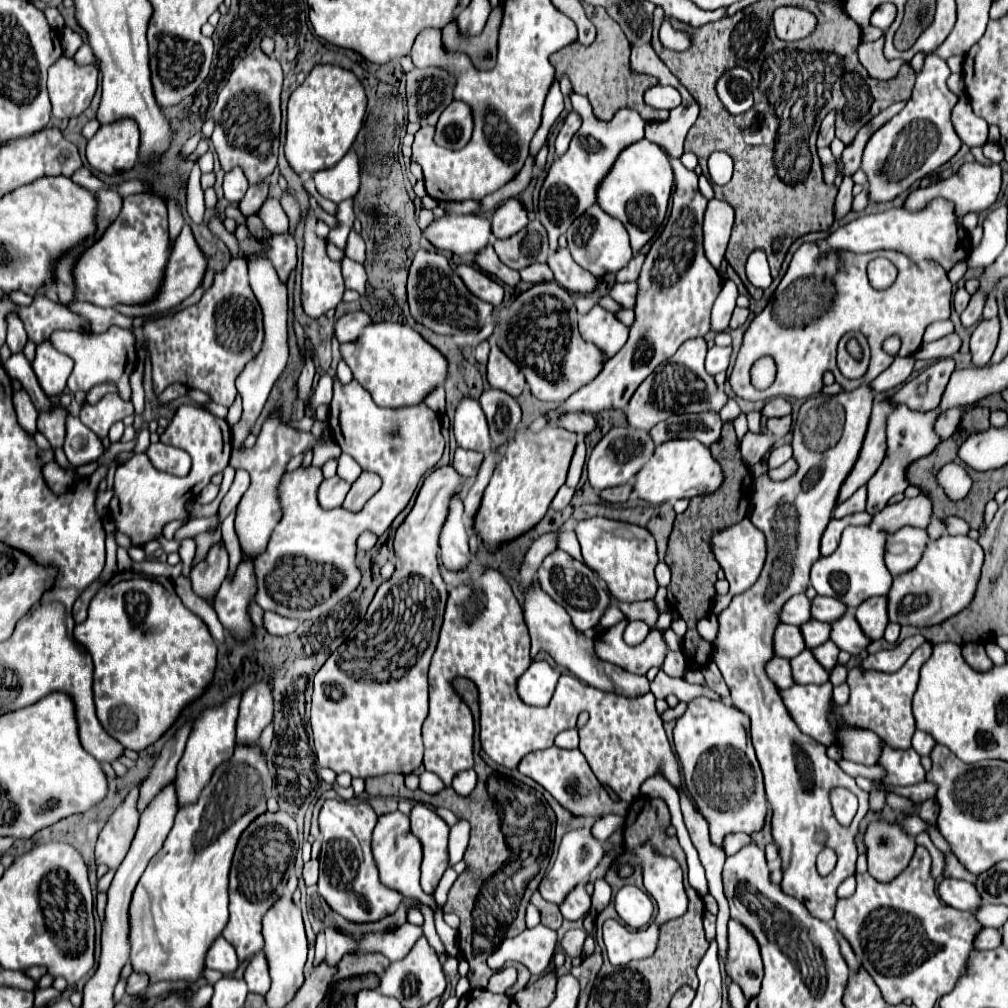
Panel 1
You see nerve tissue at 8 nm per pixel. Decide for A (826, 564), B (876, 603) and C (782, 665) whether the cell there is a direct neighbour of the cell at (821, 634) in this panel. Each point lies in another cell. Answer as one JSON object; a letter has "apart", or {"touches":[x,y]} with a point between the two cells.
{"A":"apart","B":"apart","C":"apart"}

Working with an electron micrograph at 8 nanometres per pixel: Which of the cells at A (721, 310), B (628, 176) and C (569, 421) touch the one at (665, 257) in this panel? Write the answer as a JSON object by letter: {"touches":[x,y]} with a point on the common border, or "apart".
{"A":{"touches":[712,307]},"B":{"touches":[671,192]},"C":{"touches":[573,412]}}

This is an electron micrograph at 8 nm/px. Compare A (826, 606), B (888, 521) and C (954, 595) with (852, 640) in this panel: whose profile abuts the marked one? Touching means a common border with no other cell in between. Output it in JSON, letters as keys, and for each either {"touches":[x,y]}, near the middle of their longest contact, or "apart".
{"A":{"touches":[842,617]},"B":"apart","C":"apart"}

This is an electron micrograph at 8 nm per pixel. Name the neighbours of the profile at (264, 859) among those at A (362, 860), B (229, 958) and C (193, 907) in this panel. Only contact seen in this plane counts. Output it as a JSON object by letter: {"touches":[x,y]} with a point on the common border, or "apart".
{"A":"apart","B":{"touches":[232,946]},"C":{"touches":[229,871]}}

